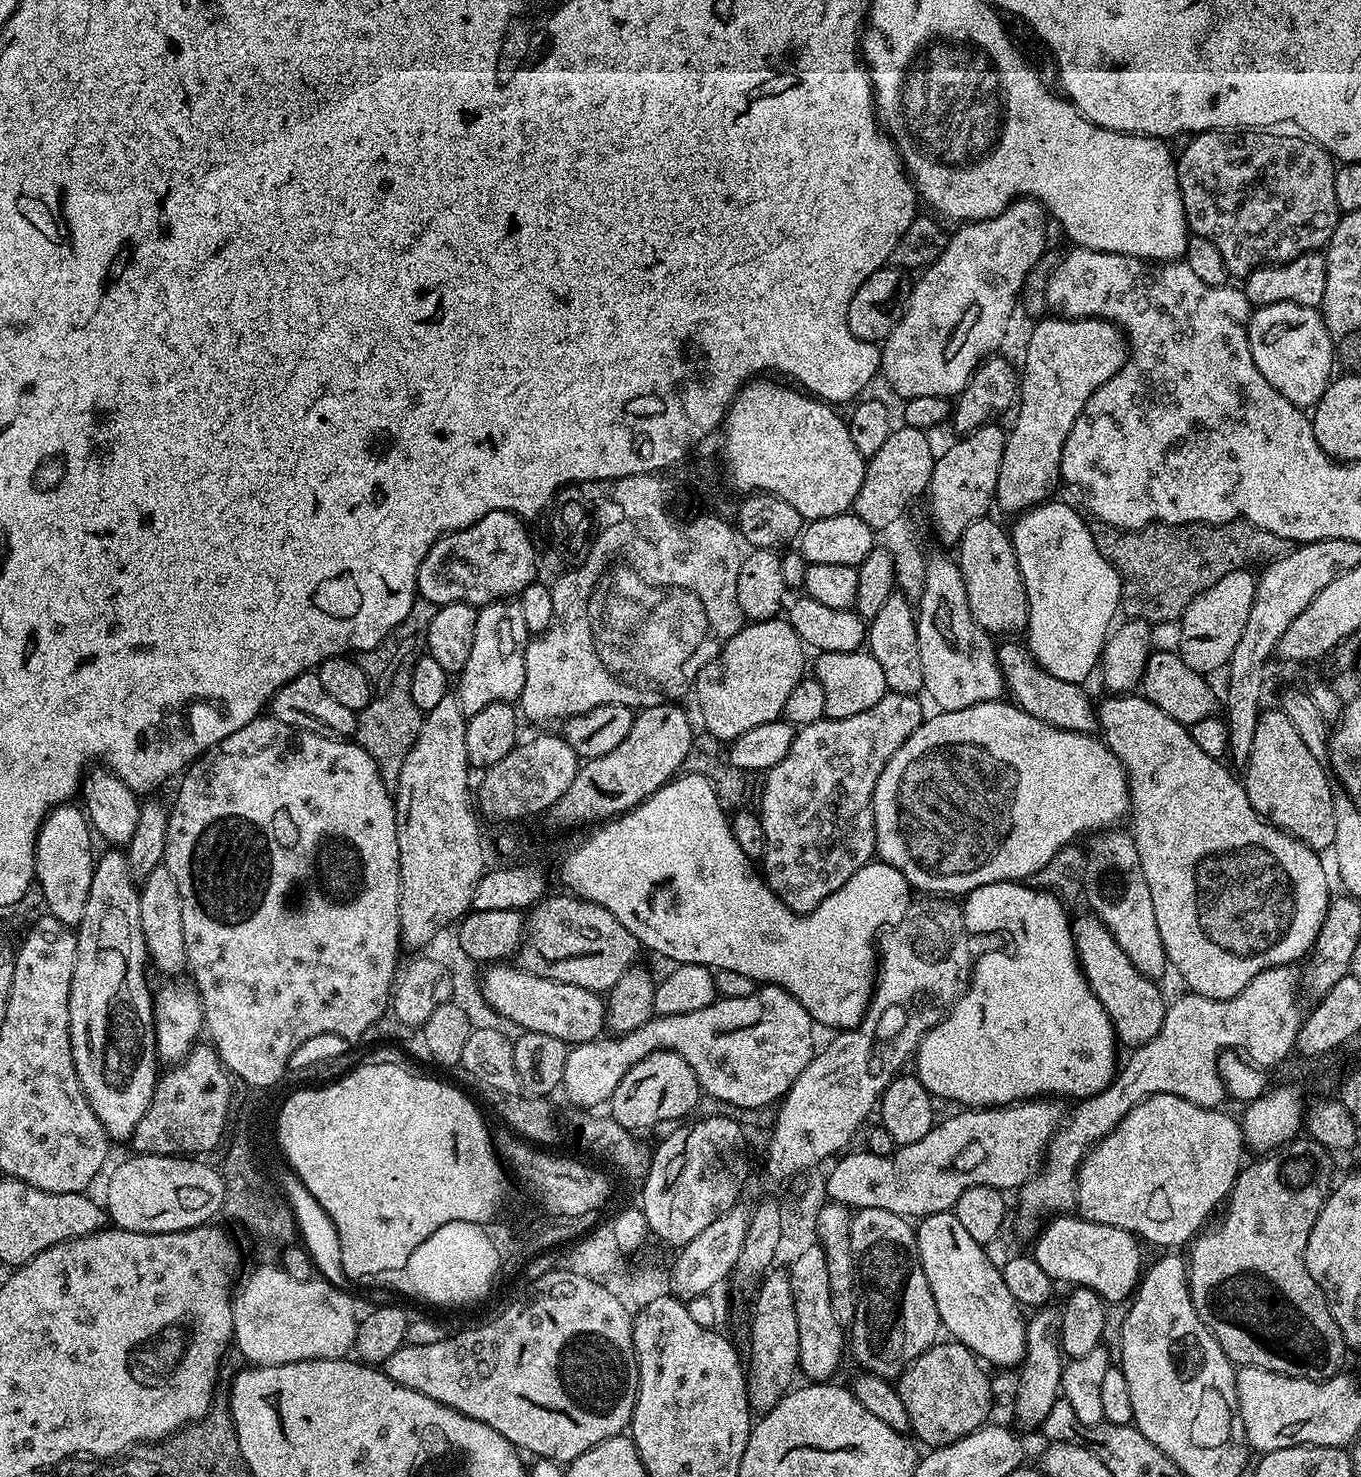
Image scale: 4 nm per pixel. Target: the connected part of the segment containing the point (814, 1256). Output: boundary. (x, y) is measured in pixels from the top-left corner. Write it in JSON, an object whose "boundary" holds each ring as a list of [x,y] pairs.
{"boundary":[[[819,1243],[807,1247],[807,1251],[800,1255],[793,1264],[787,1265],[790,1278],[790,1290],[794,1290],[794,1310],[798,1317],[798,1354],[800,1355],[799,1371],[808,1375],[812,1382],[828,1382],[840,1368],[840,1359],[846,1356],[846,1328],[834,1318],[834,1306],[830,1306],[830,1274],[826,1270],[826,1254]]]}

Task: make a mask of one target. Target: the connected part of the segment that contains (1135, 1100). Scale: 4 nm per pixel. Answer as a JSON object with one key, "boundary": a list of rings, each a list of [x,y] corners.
{"boundary":[[[1285,966],[1271,968],[1258,974],[1241,992],[1234,994],[1234,998],[1215,1000],[1214,998],[1194,998],[1191,994],[1180,994],[1173,1004],[1169,1003],[1164,1009],[1162,1030],[1150,1038],[1140,1048],[1131,1049],[1128,1061],[1119,1065],[1112,1081],[1098,1094],[1085,1096],[1073,1112],[1067,1113],[1066,1119],[1057,1128],[1048,1143],[1048,1151],[1044,1154],[1044,1163],[1039,1172],[1026,1181],[1018,1190],[1020,1196],[1020,1217],[1016,1220],[1016,1228],[1024,1236],[1035,1237],[1039,1233],[1042,1222],[1057,1214],[1068,1214],[1076,1207],[1076,1175],[1084,1156],[1110,1130],[1134,1110],[1146,1098],[1154,1094],[1174,1094],[1178,1098],[1186,1098],[1186,1102],[1194,1102],[1203,1108],[1220,1108],[1226,1093],[1223,1082],[1220,1081],[1218,1062],[1220,1052],[1225,1049],[1239,1050],[1253,1064],[1264,1070],[1280,1066],[1289,1059],[1288,1055],[1294,1052],[1296,1039],[1302,1021],[1300,1014],[1300,1000],[1298,995],[1298,972],[1295,967]]]}

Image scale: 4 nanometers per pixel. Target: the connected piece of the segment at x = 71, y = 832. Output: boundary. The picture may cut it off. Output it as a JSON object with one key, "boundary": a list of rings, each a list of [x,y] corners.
{"boundary":[[[69,802],[67,804],[60,804],[56,808],[52,809],[48,813],[48,817],[42,822],[42,826],[38,830],[36,835],[36,874],[34,877],[35,883],[40,884],[40,892],[44,895],[44,904],[46,907],[47,915],[58,918],[58,922],[69,926],[78,926],[82,922],[82,914],[86,914],[86,898],[90,898],[90,882],[94,882],[94,870],[96,869],[96,860],[94,855],[92,856],[92,836],[94,840],[94,832],[88,823],[88,817],[83,809],[83,807],[77,806],[75,808],[75,803]]]}

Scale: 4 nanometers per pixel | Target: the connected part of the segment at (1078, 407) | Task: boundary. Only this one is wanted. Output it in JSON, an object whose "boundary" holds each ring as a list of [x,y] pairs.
{"boundary":[[[1041,318],[1035,321],[1036,329],[1028,336],[1028,349],[1024,352],[1024,372],[1019,373],[1020,394],[1015,409],[1016,421],[1006,432],[1002,470],[998,470],[995,507],[1004,512],[1019,514],[1036,504],[1043,504],[1053,495],[1056,483],[1061,483],[1060,463],[1062,450],[1078,414],[1090,402],[1094,390],[1105,384],[1124,364],[1128,357],[1126,337],[1111,320],[1095,318]]]}

